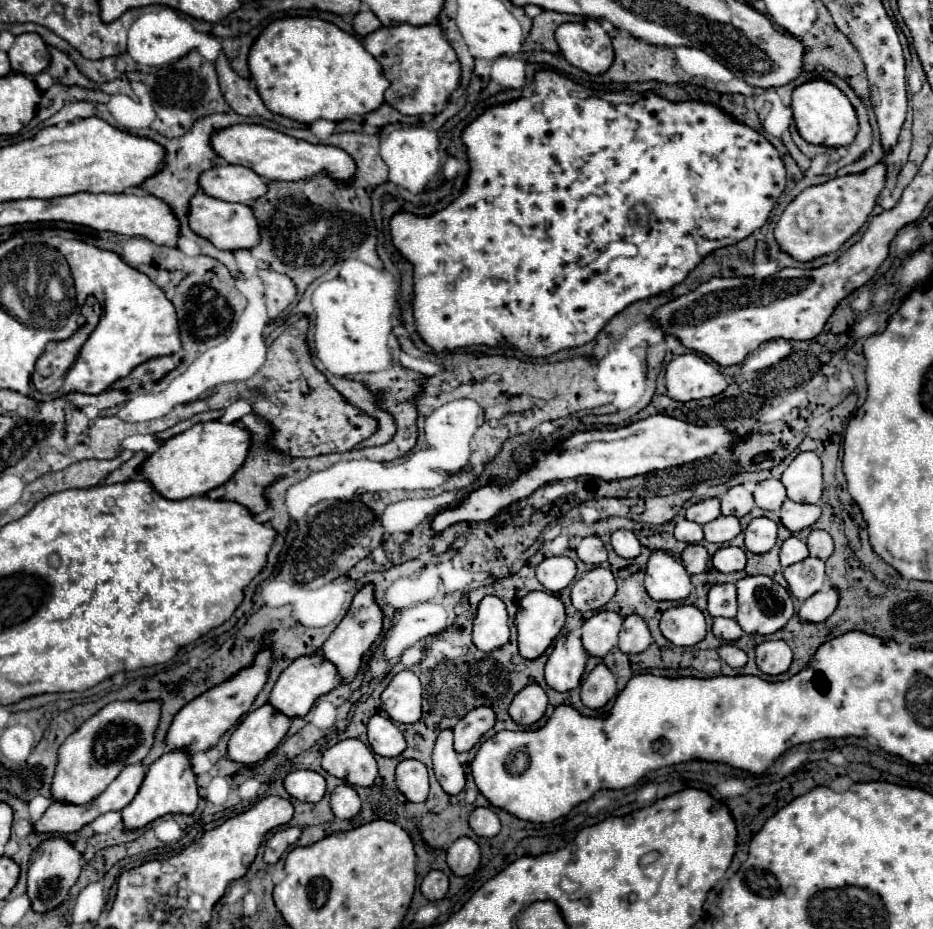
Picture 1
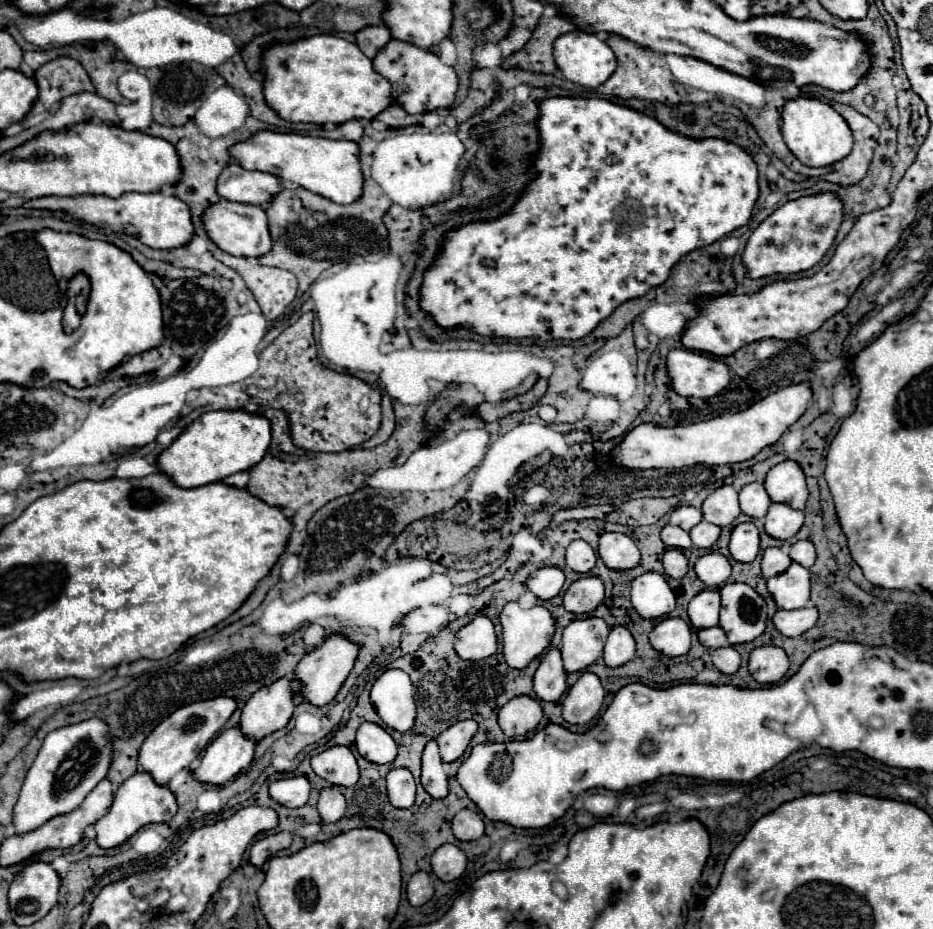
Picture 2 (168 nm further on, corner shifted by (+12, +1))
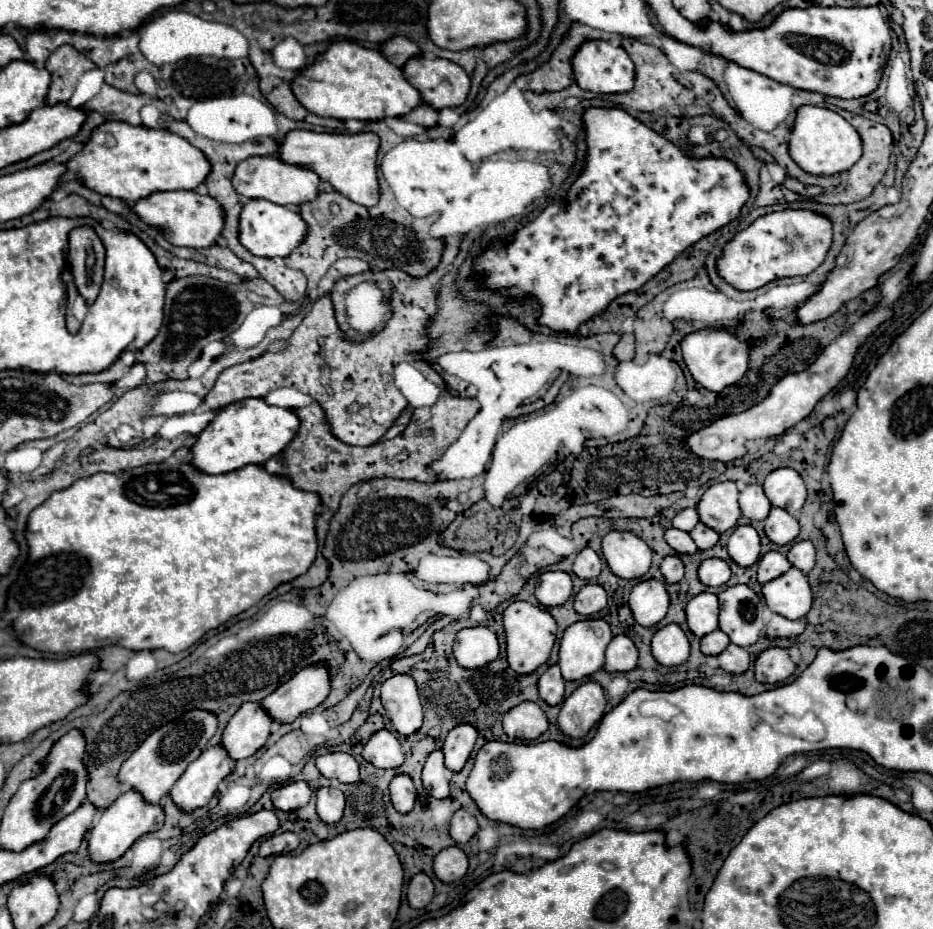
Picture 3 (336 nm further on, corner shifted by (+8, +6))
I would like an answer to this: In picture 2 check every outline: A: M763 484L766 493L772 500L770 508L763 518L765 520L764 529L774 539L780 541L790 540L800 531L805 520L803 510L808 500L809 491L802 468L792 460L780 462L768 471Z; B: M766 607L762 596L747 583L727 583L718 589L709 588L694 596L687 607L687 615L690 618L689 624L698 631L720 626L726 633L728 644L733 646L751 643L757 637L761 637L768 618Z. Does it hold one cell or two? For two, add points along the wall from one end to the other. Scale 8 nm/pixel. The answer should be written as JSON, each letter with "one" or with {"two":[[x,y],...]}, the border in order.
{"A":{"two":[[772,502],[781,502],[802,510]]},"B":{"two":[[718,589],[720,597],[719,625]]}}

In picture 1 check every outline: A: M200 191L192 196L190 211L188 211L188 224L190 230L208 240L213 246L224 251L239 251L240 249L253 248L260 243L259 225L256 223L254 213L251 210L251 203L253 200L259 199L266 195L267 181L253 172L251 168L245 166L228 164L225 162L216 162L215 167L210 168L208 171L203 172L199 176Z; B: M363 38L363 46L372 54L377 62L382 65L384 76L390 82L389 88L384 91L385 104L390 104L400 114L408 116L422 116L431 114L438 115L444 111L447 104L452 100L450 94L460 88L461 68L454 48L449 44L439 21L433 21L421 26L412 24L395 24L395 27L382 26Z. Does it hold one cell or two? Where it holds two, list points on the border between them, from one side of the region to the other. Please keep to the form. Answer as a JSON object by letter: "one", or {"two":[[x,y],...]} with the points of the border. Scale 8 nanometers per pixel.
{"A":{"two":[[200,191],[225,201],[250,205]]},"B":"one"}

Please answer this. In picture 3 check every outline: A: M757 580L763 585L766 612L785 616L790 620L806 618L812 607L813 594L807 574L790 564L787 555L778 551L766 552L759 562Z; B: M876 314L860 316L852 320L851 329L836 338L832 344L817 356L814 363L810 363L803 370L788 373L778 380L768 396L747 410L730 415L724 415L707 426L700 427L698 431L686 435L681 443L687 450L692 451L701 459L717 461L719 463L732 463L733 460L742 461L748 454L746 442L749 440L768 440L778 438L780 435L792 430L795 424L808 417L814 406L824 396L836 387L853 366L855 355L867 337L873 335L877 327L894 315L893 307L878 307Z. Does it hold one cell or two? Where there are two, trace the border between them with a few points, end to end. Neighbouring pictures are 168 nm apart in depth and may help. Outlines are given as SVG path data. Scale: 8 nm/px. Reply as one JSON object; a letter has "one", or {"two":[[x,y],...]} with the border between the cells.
{"A":{"two":[[791,565],[784,573],[763,585]]},"B":"one"}

